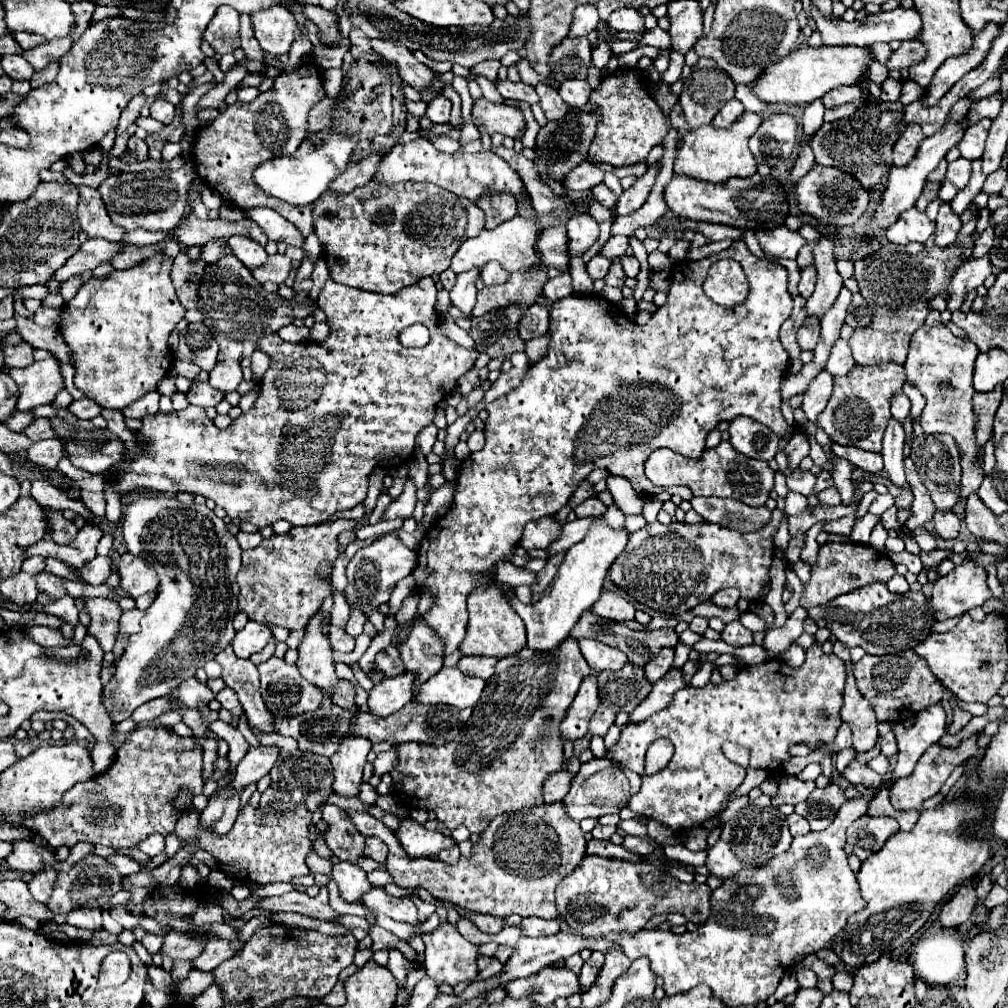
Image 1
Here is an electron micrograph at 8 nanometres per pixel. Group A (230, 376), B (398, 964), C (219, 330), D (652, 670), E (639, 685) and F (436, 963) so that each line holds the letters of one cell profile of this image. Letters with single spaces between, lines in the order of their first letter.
A C
B
D
E
F

